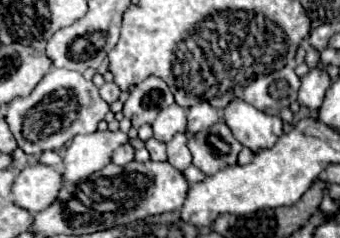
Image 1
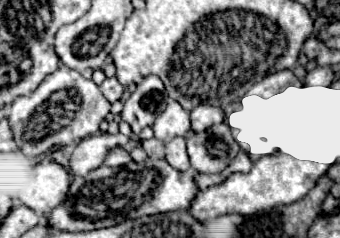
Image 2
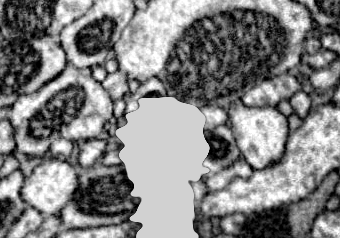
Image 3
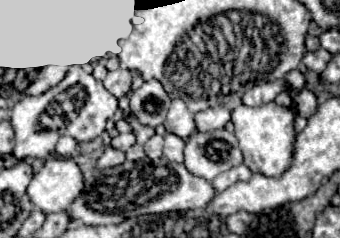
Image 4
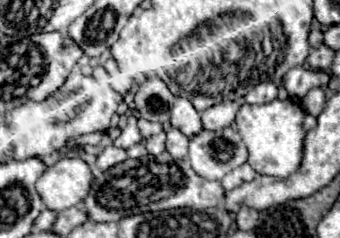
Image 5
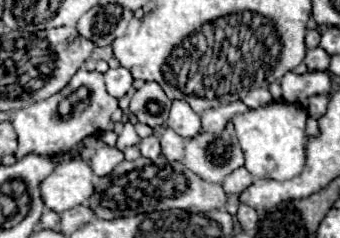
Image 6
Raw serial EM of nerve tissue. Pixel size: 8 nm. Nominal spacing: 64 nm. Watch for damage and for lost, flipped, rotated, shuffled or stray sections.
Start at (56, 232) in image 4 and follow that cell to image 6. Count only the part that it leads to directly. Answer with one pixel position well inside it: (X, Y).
(70, 220)

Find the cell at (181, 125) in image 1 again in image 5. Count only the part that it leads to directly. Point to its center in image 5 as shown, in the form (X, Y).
(184, 117)

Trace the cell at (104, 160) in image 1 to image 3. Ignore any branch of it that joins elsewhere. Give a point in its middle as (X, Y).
(92, 152)

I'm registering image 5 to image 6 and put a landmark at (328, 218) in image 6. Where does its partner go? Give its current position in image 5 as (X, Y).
(332, 216)

